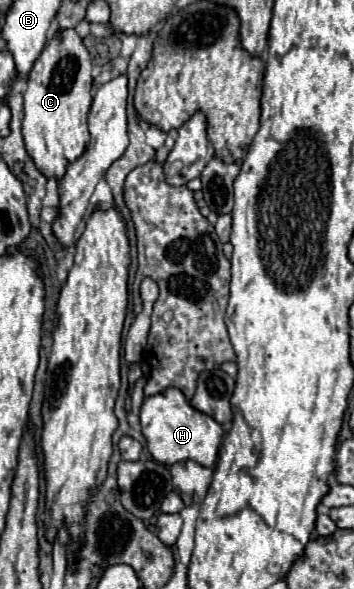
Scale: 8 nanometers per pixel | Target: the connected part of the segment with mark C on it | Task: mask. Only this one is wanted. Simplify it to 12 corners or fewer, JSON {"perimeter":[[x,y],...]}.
{"perimeter":[[50,39],[24,93],[22,135],[60,179],[88,147],[92,59]]}

